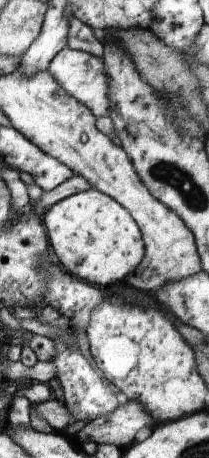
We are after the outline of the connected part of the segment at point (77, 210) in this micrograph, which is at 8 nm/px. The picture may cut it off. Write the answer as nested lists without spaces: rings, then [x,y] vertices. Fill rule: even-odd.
[[[91,188],[64,198],[44,212],[51,246],[60,266],[92,285],[113,288],[124,284],[145,254],[142,232],[129,211],[110,195]]]

